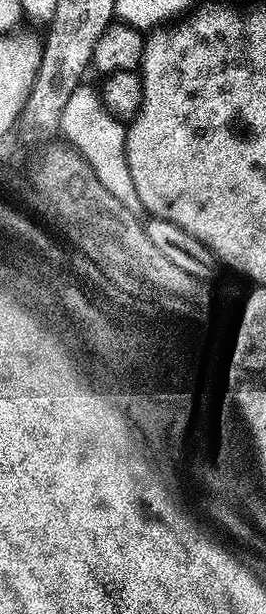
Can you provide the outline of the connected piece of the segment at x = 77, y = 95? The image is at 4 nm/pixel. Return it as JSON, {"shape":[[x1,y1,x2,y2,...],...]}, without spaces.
{"shape":[[86,86,78,87,67,99,59,125,59,131,75,149,79,150,108,193,120,201,126,209,131,210,132,214,140,217,143,209,139,202,139,194,136,193,135,184,131,182,131,174,127,170,125,130,126,125,103,107,98,93,94,89,92,92]]}

